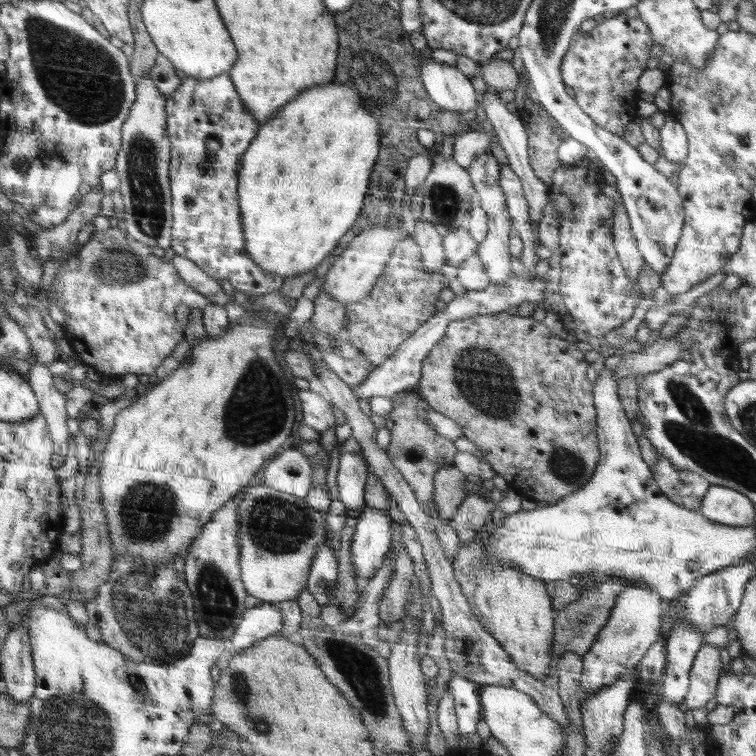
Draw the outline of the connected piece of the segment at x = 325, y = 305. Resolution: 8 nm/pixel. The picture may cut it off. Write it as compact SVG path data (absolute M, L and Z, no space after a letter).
M320 292L314 299L314 311L311 321L314 326L327 334L329 338L336 339L341 330L347 325L345 316L345 307L338 304L336 300L332 300L330 296L326 296L324 292Z

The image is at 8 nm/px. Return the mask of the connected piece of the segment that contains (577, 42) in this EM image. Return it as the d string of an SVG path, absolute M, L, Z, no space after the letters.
M622 12L598 24L580 29L572 39L570 50L560 72L563 81L572 88L579 108L602 128L612 134L622 134L637 114L638 78L644 72L648 50L652 48L651 33L644 20L631 18Z

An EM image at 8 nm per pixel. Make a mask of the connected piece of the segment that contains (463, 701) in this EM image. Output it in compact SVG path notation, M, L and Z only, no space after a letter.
M452 672L448 690L454 697L454 708L457 716L459 734L466 736L476 732L476 725L481 720L482 706L476 683L464 678L461 672Z

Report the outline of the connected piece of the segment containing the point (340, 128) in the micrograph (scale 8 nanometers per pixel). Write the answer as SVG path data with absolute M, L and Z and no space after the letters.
M328 84L328 88L312 88L312 92L304 92L304 96L300 96L300 100L296 100L296 104L284 106L282 112L278 112L271 120L268 120L264 125L260 125L259 135L256 136L251 147L247 148L247 154L243 156L243 168L238 176L238 200L240 216L245 230L248 256L252 256L252 260L266 274L274 274L274 276L280 276L280 278L284 279L296 278L296 276L300 276L304 272L314 270L336 248L338 240L350 230L350 226L354 224L354 220L358 218L358 214L362 210L362 200L366 198L366 190L368 190L368 184L370 184L370 174L378 158L380 137L382 137L380 124L362 106L362 102L354 94L354 90L350 90L346 86L338 86L338 84Z

